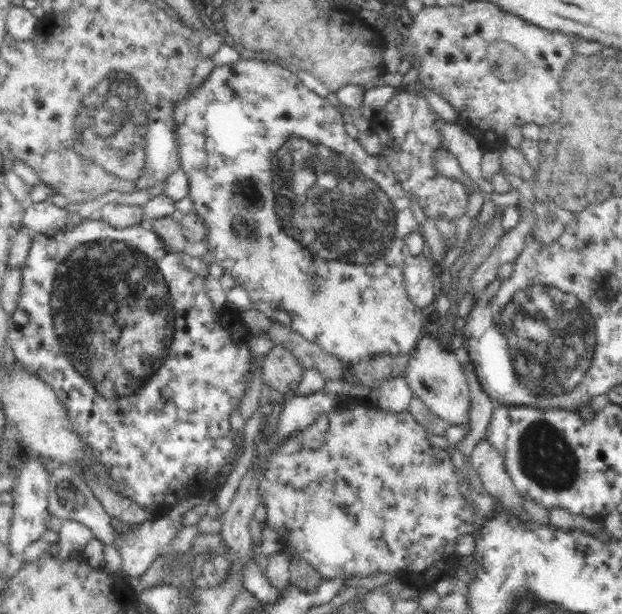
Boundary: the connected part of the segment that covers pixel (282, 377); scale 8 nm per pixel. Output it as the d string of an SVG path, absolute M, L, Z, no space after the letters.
M274 345L269 355L263 358L261 376L268 387L277 395L293 389L302 377L303 366L292 349L284 345Z

